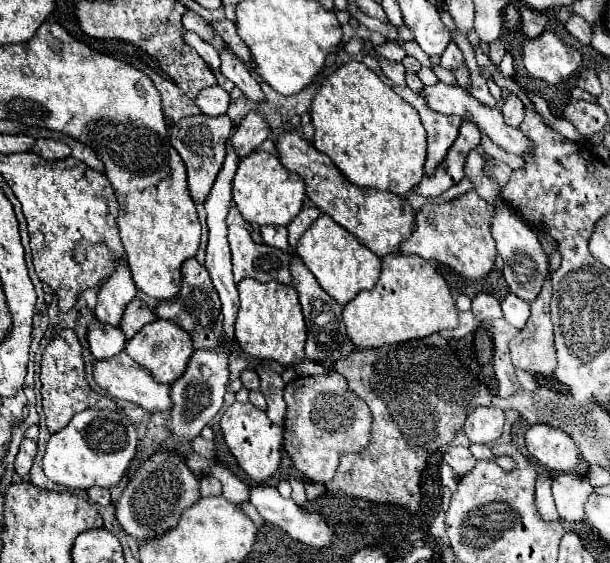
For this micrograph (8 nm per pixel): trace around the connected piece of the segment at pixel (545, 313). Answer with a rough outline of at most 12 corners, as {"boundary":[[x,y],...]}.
{"boundary":[[550,296],[530,304],[510,340],[512,364],[530,374],[556,368]]}

